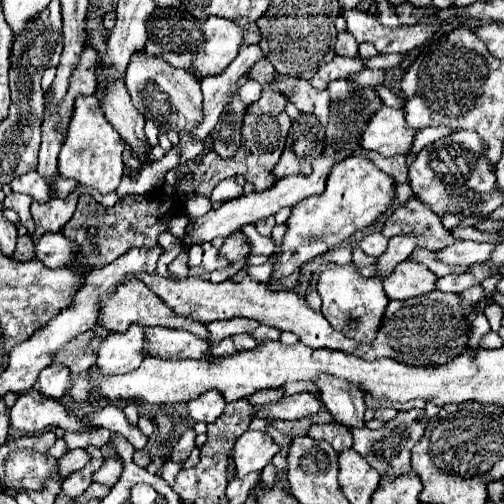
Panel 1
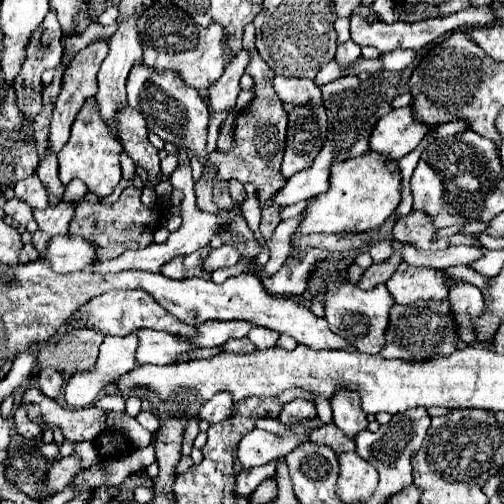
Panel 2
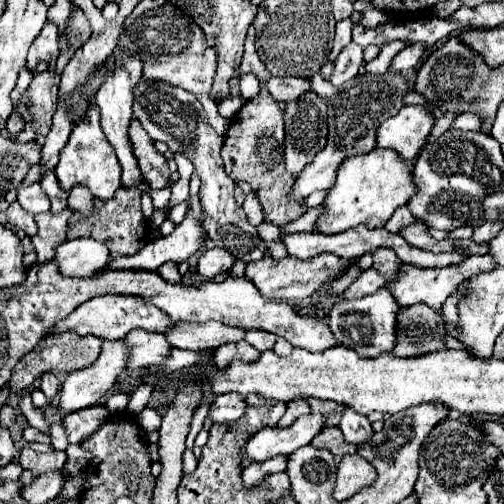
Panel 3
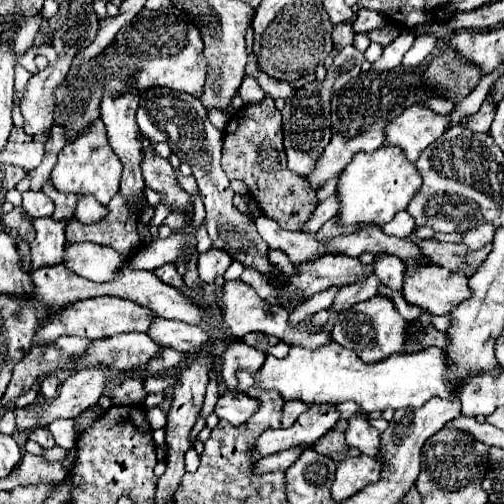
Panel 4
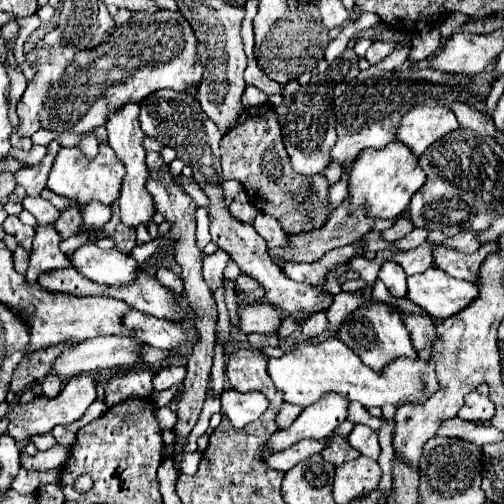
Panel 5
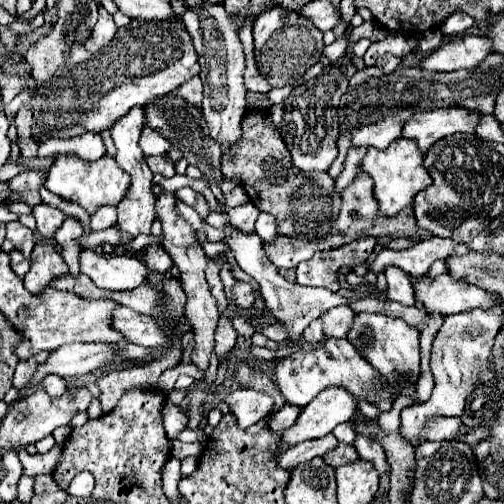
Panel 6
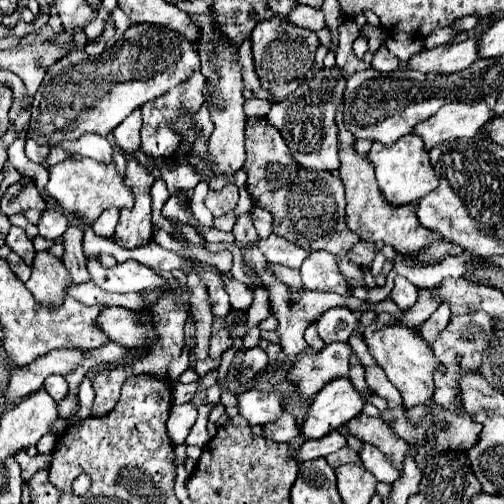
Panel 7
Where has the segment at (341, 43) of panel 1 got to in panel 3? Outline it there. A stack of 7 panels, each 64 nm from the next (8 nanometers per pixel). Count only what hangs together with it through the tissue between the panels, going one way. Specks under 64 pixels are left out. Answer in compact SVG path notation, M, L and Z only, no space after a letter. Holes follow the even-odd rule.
M350 42L342 52L340 56L336 58L334 62L334 72L330 76L330 82L334 86L340 86L348 80L352 80L356 74L358 74L358 68L362 66L364 58L362 58L362 48L356 46L354 42Z

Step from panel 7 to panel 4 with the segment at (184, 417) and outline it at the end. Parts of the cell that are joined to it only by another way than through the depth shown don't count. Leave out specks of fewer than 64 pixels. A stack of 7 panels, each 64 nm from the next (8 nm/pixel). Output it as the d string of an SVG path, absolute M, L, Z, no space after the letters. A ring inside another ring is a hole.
M148 408L146 414L148 414L152 428L164 428L166 426L166 414L162 412L162 408Z

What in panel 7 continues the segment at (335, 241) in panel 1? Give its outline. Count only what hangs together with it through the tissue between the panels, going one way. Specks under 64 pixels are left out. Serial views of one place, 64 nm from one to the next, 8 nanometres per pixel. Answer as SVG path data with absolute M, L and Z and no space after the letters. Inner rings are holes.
M408 134L392 146L384 146L380 142L374 142L368 156L376 166L376 180L380 184L380 190L384 192L386 200L390 200L392 204L418 202L422 196L426 196L438 184L438 178L436 178L434 168L430 164L430 156L424 150L424 144L418 134Z

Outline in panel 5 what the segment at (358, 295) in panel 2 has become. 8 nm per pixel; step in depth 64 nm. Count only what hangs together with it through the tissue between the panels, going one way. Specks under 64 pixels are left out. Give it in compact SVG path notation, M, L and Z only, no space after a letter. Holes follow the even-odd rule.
M372 302L368 308L360 306L352 316L348 316L348 322L344 322L344 326L338 332L340 340L344 340L344 344L348 344L360 358L364 364L368 364L374 370L382 370L386 368L390 362L394 362L396 358L416 358L416 348L412 344L410 332L406 330L402 318L396 312L390 312L388 304L382 302Z

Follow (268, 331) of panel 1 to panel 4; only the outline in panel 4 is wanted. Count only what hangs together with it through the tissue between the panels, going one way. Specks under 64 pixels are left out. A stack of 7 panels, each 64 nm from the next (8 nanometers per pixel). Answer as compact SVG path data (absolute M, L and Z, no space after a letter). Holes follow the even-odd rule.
M260 332L248 334L248 336L244 336L242 340L244 340L248 346L252 346L252 348L256 348L256 350L260 350L260 352L266 352L270 346L274 346L274 344L280 342L280 340L276 340L276 336L264 336L264 334L260 334Z

